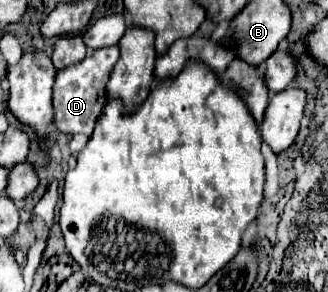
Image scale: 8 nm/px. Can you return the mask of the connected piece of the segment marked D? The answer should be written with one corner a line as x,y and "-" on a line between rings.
113,45
113,47
89,51
89,55
81,63
57,71
55,85
53,85
53,107
55,107
55,125
59,131
71,133
71,135
73,133
85,133
85,135
93,133
95,121
99,119
107,103
105,85
109,81
111,69
117,63
117,59
119,59
119,47

